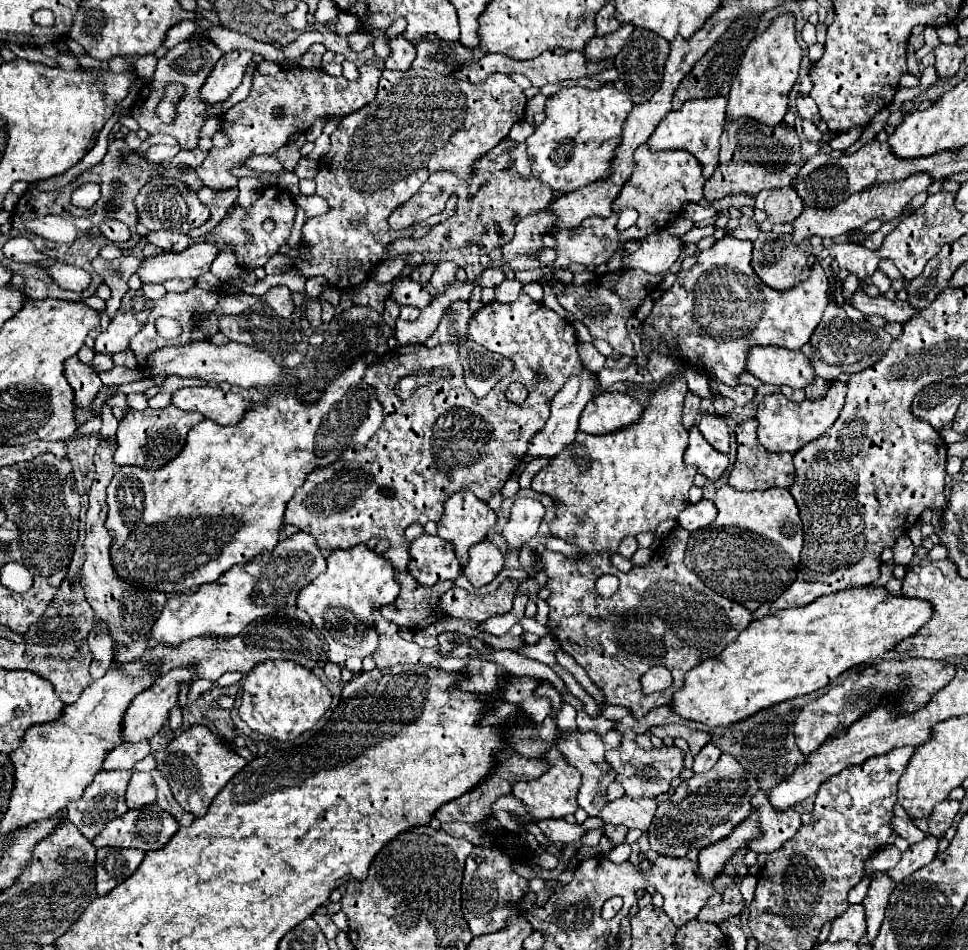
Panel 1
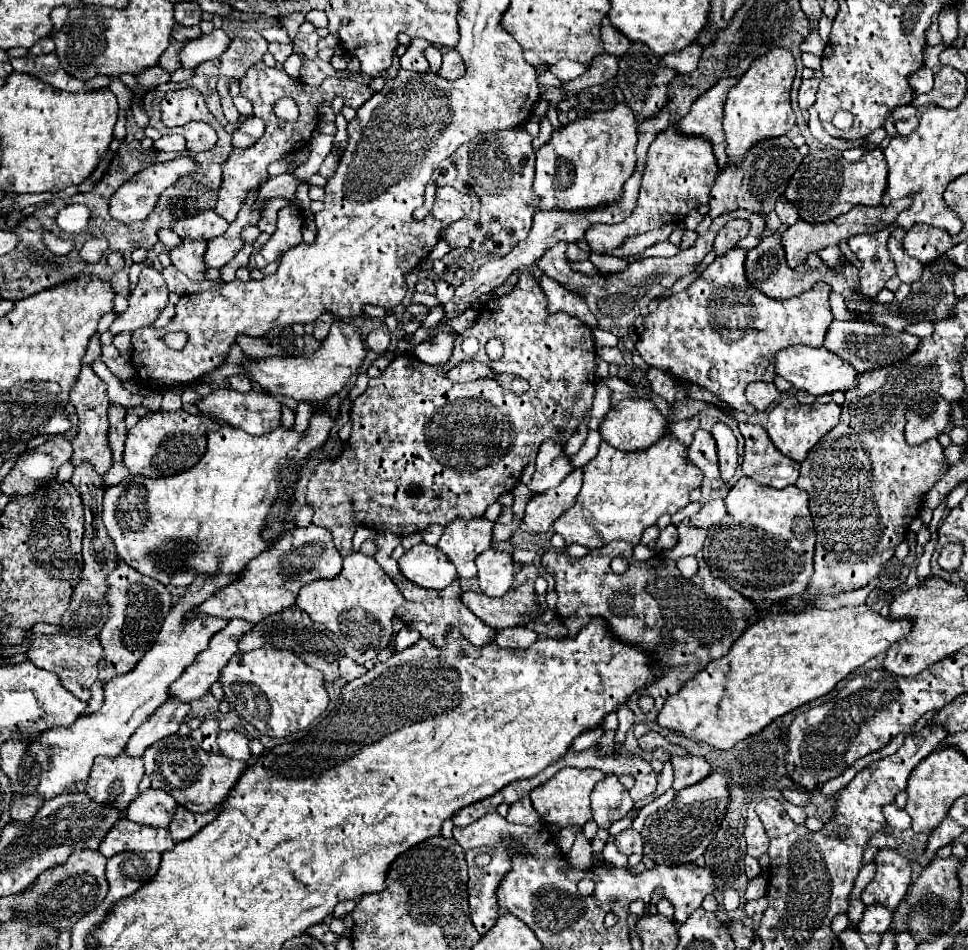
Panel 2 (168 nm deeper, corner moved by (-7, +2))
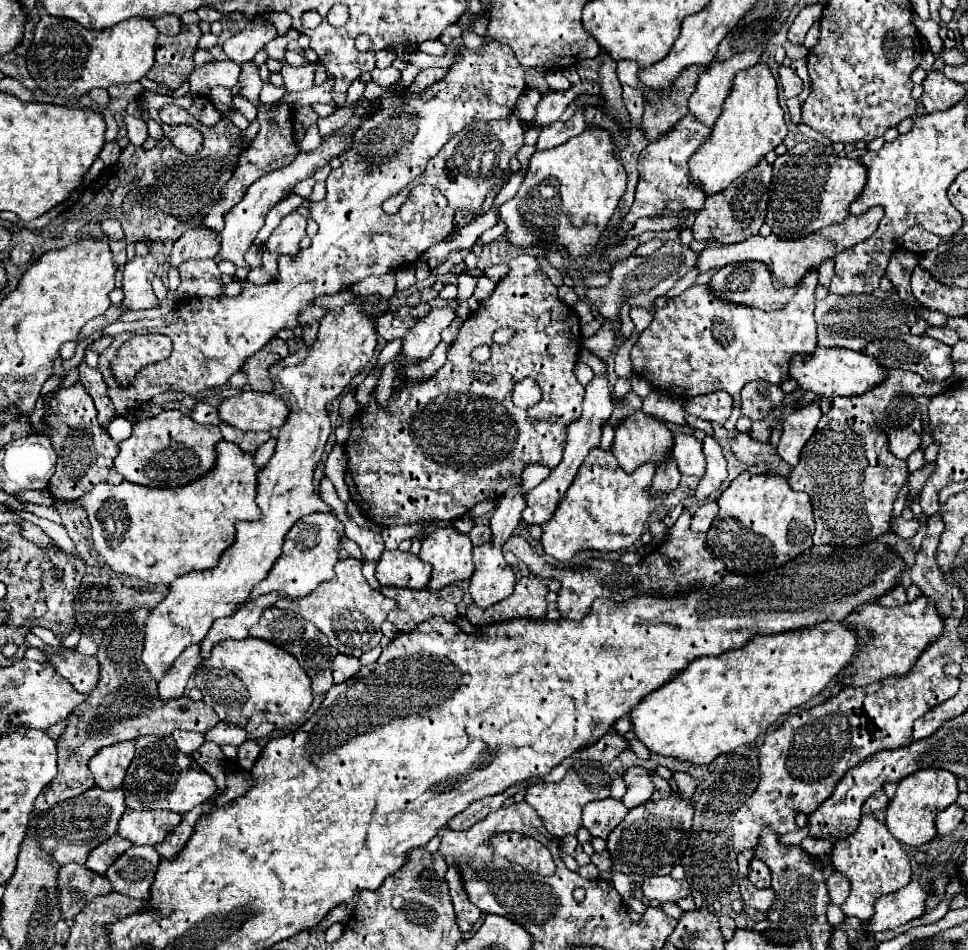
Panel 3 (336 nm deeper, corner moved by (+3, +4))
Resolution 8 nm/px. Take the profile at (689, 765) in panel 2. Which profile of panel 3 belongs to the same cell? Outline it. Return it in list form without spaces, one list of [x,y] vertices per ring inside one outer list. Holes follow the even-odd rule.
[[[673,771],[673,781],[677,783],[677,787],[679,787],[683,797],[691,797],[695,793],[695,779],[689,773]]]

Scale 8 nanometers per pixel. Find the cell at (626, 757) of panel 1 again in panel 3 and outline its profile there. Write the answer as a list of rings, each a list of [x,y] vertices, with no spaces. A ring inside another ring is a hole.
[[[629,767],[625,771],[625,785],[627,785],[627,793],[623,797],[623,803],[629,809],[633,809],[641,803],[647,803],[651,793],[655,791],[645,767]]]

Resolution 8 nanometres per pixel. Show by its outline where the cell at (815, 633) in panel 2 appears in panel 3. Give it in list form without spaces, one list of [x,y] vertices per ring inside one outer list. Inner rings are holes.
[[[821,621],[811,627],[783,631],[775,635],[755,635],[741,649],[729,649],[717,657],[699,657],[673,681],[665,683],[657,691],[649,693],[631,713],[633,733],[647,749],[671,755],[695,765],[711,763],[717,755],[729,753],[731,749],[753,743],[759,733],[773,725],[781,715],[793,707],[807,703],[811,697],[821,693],[827,683],[843,671],[855,657],[859,647],[859,635],[841,621]]]

